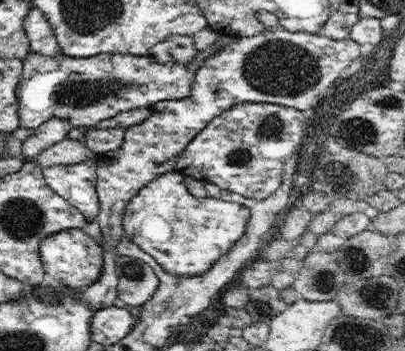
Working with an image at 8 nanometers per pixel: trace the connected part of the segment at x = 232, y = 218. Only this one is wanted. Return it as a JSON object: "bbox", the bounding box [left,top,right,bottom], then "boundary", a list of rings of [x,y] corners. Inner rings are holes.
{"bbox":[122,171,250,276],"boundary":[[[171,171],[159,175],[131,199],[125,209],[122,225],[129,240],[137,244],[144,253],[149,253],[165,272],[193,276],[206,273],[223,255],[226,255],[244,235],[249,221],[250,210],[247,207],[210,196],[207,199],[194,197],[187,190],[184,176]]]}

